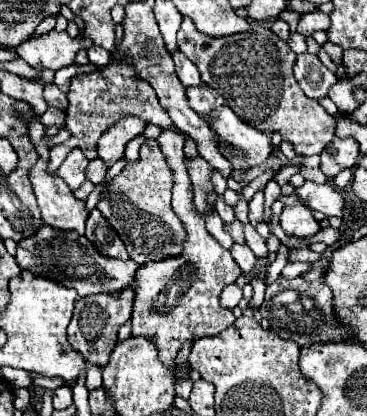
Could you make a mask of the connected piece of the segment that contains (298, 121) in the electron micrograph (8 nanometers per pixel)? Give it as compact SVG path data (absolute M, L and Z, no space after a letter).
M183 17L183 23L177 31L179 49L191 59L199 73L201 81L225 99L233 113L263 133L281 133L281 139L291 143L297 155L319 155L335 137L335 123L343 117L331 117L317 103L317 99L305 97L293 77L295 53L289 45L279 39L271 29L259 27L257 31L237 33L233 37L211 39L203 33L197 33L193 21Z

